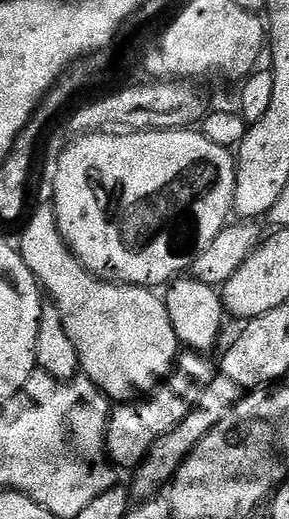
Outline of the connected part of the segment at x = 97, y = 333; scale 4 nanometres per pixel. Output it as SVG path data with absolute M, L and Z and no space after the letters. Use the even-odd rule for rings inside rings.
M54 205L37 207L29 218L30 214L26 219L27 227L17 241L17 249L45 291L46 297L61 312L61 324L65 324L65 332L69 335L69 340L73 340L73 348L77 348L80 371L86 378L93 380L100 392L115 404L133 402L150 394L175 369L181 353L181 343L177 332L173 332L166 301L160 295L158 298L154 289L112 284L87 271L65 244L57 228Z

